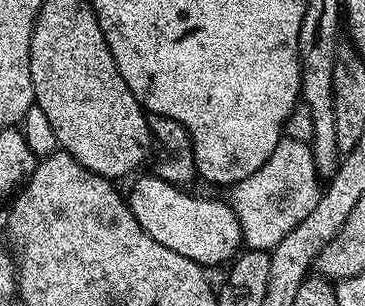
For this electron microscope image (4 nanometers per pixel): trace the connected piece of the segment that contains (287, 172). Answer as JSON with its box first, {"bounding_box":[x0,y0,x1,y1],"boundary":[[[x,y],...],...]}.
{"bounding_box":[228,137,323,252],"boundary":[[[283,137],[276,149],[272,149],[272,157],[268,157],[252,177],[244,177],[244,181],[229,188],[228,202],[240,221],[243,244],[252,250],[270,252],[304,221],[304,217],[308,217],[308,213],[312,213],[312,209],[316,209],[323,190],[309,146],[300,140]]]}

